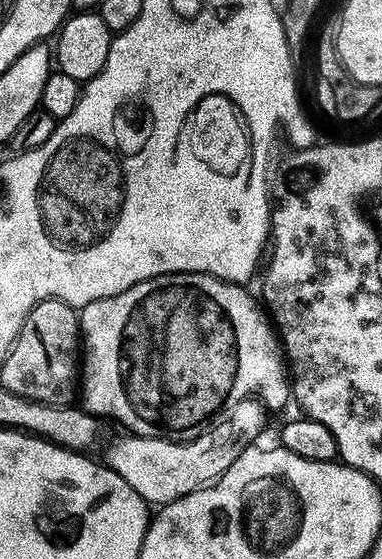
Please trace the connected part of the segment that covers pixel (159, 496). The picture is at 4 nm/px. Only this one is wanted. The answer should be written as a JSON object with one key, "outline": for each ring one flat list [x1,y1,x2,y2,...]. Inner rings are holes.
{"outline":[[245,399,224,409,218,415,217,422,192,443,168,443,166,439,140,439,138,435,129,433,124,436,126,439,115,440,103,459,108,467,119,473,119,477,123,477,123,481,127,481,127,485,131,485,131,489,135,489,135,493,139,493,139,497,145,499,146,503,150,505,174,503,176,499,187,497,221,479,223,473,227,473,227,469,231,469,231,465,239,461,241,454,260,440,257,438,261,435,261,429,267,425,267,417,269,417,268,410,260,400]]}

